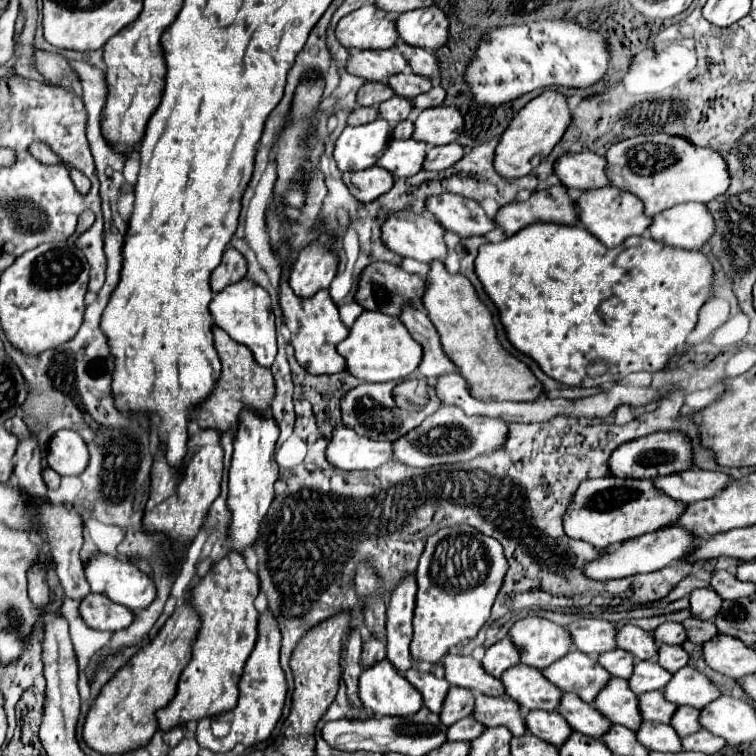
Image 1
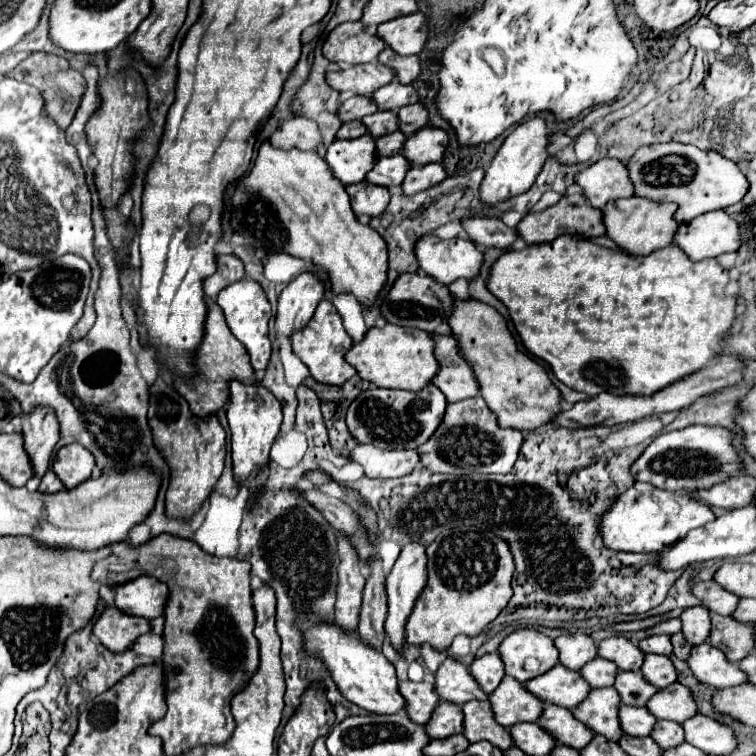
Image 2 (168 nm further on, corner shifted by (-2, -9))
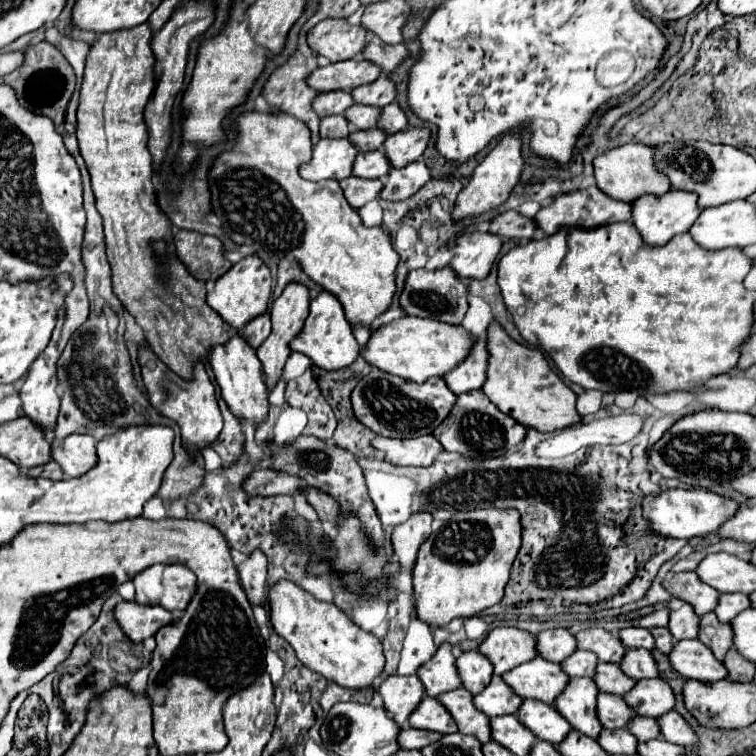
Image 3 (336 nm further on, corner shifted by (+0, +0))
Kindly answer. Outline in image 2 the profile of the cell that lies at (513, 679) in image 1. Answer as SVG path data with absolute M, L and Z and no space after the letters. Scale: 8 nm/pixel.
M505 676L501 680L501 684L489 696L489 702L495 720L505 728L517 722L535 722L543 708L543 704L535 700L535 696L531 696L523 684L511 680L511 676Z

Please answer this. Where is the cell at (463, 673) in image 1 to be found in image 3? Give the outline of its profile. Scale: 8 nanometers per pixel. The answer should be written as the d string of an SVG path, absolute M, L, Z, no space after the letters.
M443 643L437 653L419 667L419 679L425 685L425 693L429 697L439 697L441 693L453 691L461 687L461 677L455 667L455 657L451 655L451 645Z

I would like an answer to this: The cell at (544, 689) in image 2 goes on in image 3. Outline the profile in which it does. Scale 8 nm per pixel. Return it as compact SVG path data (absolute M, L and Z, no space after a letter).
M543 657L507 671L503 679L519 697L539 699L543 703L555 703L559 691L569 683L569 675L561 671L561 663L549 663Z

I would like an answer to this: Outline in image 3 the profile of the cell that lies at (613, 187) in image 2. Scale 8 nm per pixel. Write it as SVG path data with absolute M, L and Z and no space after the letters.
M627 143L615 149L605 151L603 155L593 159L593 167L595 167L595 181L597 187L601 191L605 191L605 195L619 199L619 201L633 201L639 195L645 193L653 193L653 195L661 195L665 191L671 189L669 179L665 179L663 175L657 173L655 165L653 165L653 149L647 145L639 145L639 143Z

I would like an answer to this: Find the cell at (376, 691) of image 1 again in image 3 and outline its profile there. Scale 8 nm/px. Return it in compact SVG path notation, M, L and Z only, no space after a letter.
M291 581L275 583L267 597L273 629L295 649L305 667L347 689L375 689L375 681L385 667L385 655L381 641L373 633L355 625L337 605L315 599Z

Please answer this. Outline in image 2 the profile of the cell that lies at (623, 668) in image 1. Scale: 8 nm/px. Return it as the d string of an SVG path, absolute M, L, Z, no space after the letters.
M593 658L591 662L587 662L579 674L587 680L587 684L591 688L603 688L603 686L613 686L615 682L615 664L611 664L609 660L599 660L599 658Z

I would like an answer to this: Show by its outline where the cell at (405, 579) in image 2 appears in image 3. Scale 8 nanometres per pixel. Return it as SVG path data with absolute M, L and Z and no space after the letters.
M417 513L411 515L403 525L395 527L391 535L391 545L399 567L413 569L417 551L431 533L431 521L433 517L429 513Z

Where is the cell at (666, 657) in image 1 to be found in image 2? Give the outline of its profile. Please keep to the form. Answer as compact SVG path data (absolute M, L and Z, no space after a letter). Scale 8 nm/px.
M645 654L641 674L655 688L665 688L677 680L677 672L675 672L675 668L667 656Z

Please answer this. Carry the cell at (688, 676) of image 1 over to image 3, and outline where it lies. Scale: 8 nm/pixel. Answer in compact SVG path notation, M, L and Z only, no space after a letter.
M641 679L625 697L629 707L637 711L637 715L645 717L661 717L665 711L675 707L675 693L665 679Z

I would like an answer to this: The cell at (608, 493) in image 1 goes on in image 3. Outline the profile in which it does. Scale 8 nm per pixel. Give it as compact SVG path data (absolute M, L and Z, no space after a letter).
M665 489L643 499L643 519L649 523L649 529L653 533L677 539L691 539L695 535L713 533L735 511L737 511L735 501L727 501L725 497L705 489Z

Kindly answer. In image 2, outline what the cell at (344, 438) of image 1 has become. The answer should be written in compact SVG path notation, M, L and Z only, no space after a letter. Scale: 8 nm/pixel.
M359 444L351 460L359 462L369 478L401 478L419 466L417 450L381 450L373 444Z

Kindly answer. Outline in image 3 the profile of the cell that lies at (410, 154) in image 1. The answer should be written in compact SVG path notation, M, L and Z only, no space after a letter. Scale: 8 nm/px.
M377 149L371 153L359 153L353 165L353 175L363 179L379 179L389 175L393 167L389 167L389 159L385 159L385 151Z

